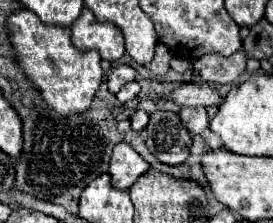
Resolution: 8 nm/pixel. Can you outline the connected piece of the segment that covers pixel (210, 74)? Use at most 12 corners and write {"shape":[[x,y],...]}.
{"shape":[[242,49],[204,55],[194,71],[210,83],[232,83],[246,69]]}

